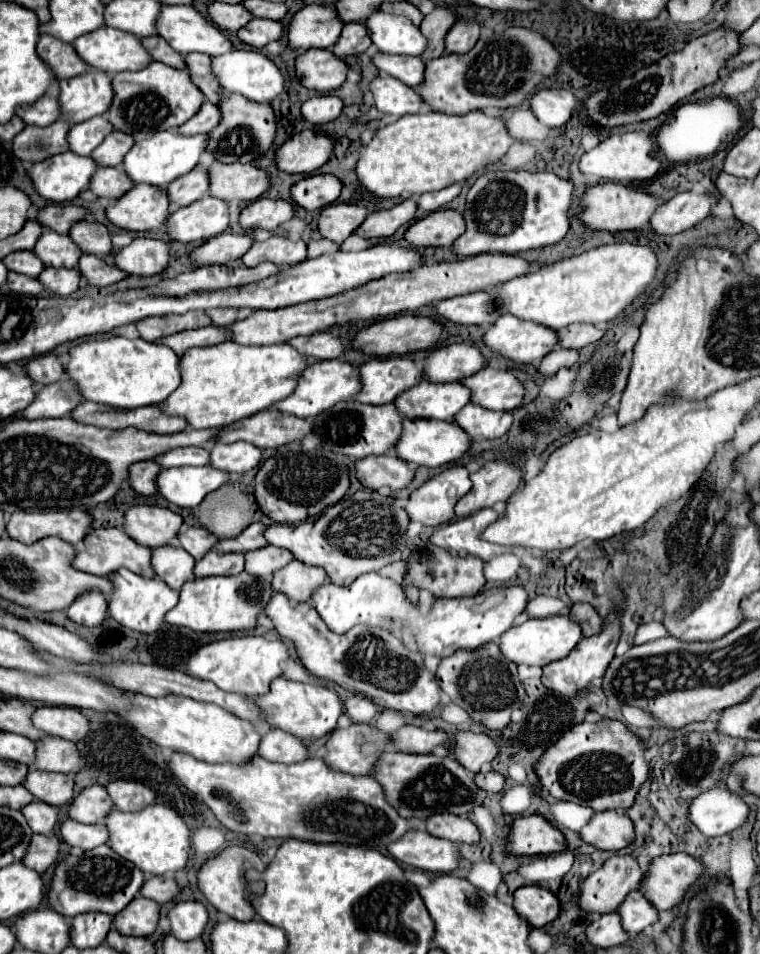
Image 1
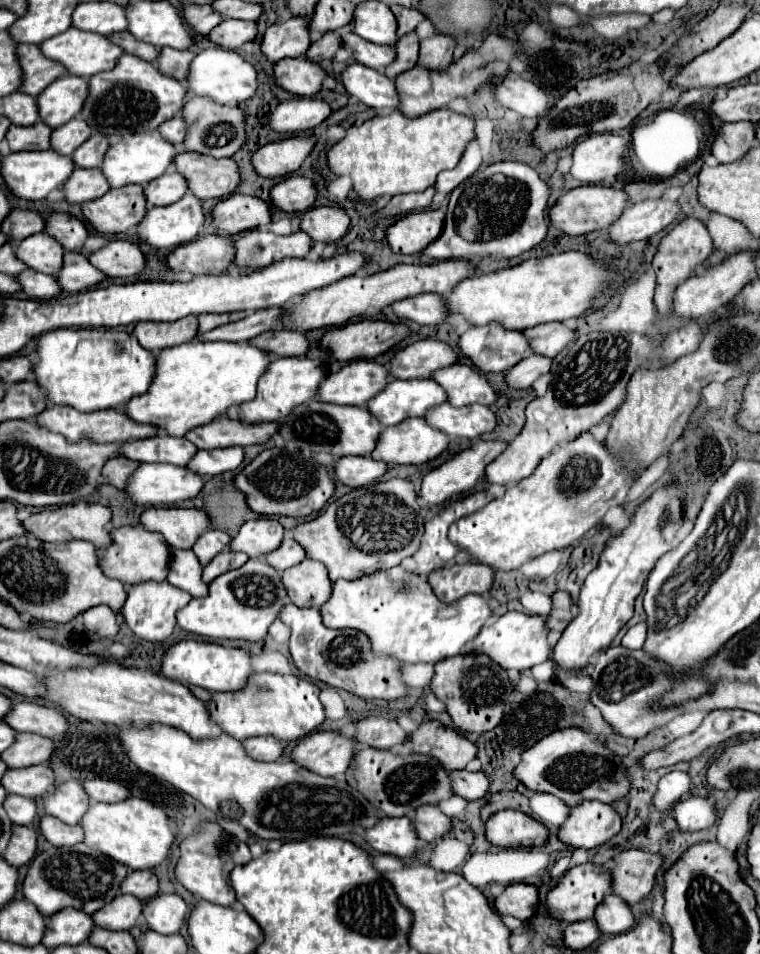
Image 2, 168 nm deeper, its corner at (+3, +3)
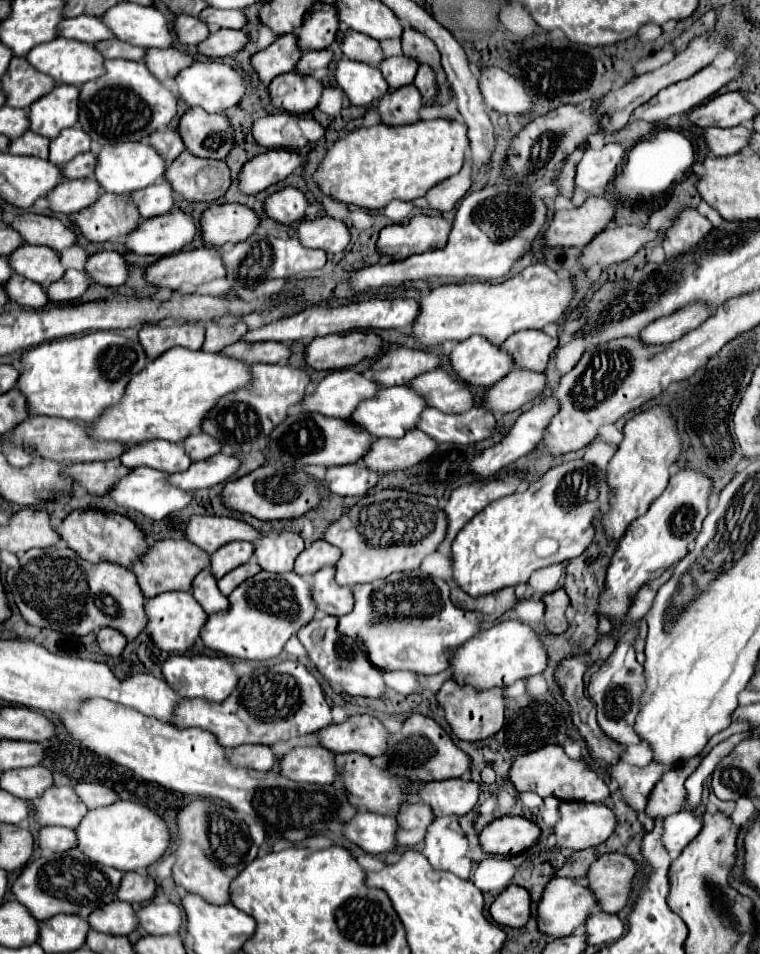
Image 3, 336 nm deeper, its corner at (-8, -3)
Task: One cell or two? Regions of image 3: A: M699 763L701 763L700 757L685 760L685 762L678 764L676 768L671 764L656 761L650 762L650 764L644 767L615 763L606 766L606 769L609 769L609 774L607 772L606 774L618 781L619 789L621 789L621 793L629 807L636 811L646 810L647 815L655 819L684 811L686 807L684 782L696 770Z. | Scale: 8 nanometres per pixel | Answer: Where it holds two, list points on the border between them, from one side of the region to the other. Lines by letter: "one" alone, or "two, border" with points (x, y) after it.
A: two, border (675, 768), (669, 770), (653, 786), (647, 797), (645, 809)

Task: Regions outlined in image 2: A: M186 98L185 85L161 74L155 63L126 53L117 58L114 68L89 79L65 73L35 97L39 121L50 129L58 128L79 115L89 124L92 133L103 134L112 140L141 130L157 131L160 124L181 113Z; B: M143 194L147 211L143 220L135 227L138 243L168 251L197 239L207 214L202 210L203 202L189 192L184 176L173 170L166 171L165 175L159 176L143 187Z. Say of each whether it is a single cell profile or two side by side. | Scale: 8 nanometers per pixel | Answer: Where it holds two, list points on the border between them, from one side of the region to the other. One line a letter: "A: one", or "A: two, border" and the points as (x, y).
A: two, border (89, 79), (87, 82), (87, 95), (79, 114)
B: two, border (188, 190), (172, 203), (153, 206), (147, 209)

